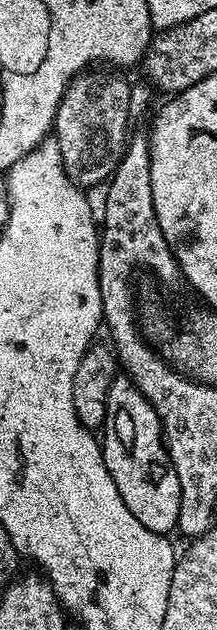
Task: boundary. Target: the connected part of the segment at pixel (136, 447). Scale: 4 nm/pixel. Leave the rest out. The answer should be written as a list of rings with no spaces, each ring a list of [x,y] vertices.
[[[119,374],[112,382],[108,392],[106,415],[108,417],[104,425],[106,440],[104,436],[101,441],[102,457],[108,466],[108,474],[112,474],[112,478],[116,482],[116,490],[120,490],[120,494],[124,498],[124,506],[128,506],[128,510],[132,510],[132,514],[136,514],[138,521],[144,526],[148,526],[148,530],[163,534],[170,534],[170,531],[173,533],[178,527],[178,511],[180,510],[178,479],[172,470],[170,451],[167,450],[162,439],[162,423],[156,410],[152,410],[148,398],[140,392],[128,375]]]

